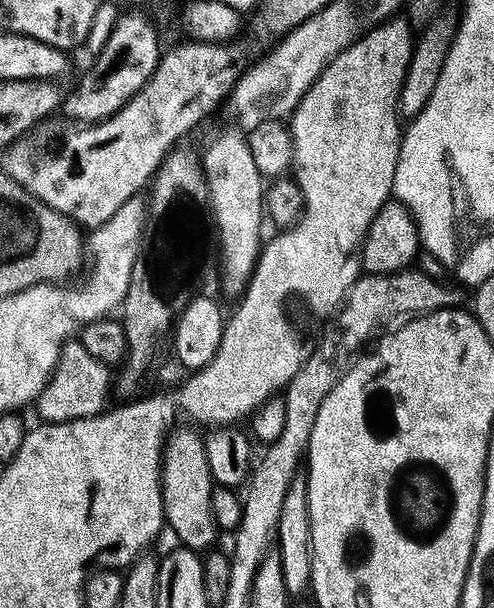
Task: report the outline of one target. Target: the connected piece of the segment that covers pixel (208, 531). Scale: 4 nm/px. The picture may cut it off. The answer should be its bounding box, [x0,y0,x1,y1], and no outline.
[159,427,217,553]

